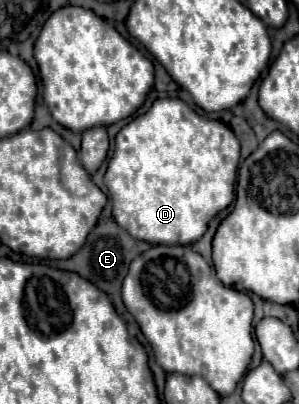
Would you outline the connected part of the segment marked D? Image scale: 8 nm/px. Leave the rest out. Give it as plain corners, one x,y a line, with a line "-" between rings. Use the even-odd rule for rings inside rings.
158,98
148,112
130,120
118,134
108,162
104,184
112,196
112,216
130,236
150,244
192,244
204,232
212,216
234,200
240,144
232,128
206,118
180,98

